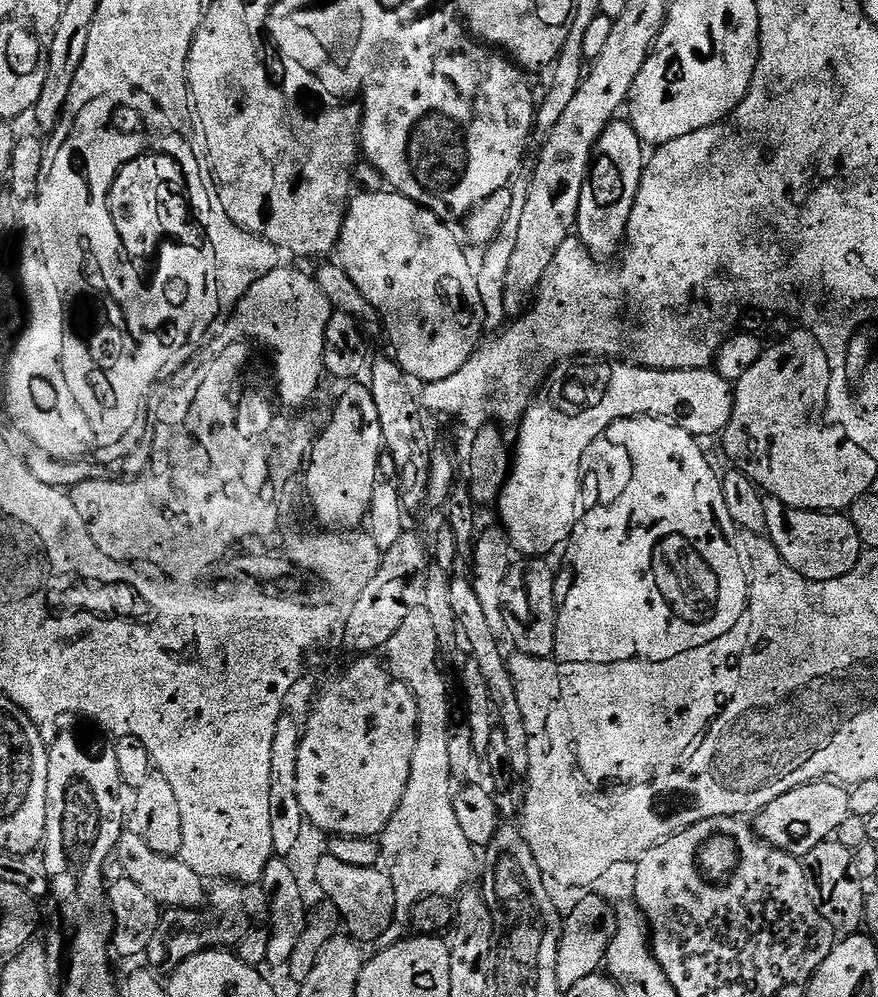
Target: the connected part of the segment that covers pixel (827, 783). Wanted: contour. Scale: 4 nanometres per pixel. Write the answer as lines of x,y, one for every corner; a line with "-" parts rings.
831,779
815,780
782,794
782,798
774,798
770,806
755,813
754,827
757,836
770,846
803,858
807,852
814,850
814,846
833,839
838,826
842,826
849,814
848,788

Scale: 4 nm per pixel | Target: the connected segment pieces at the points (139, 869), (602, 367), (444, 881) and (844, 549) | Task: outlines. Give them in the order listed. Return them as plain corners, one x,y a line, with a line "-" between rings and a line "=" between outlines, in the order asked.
125,830
121,834
120,841
116,843
114,859
122,864
125,870
124,879
130,882
138,882
154,902
165,909
191,908
199,910
206,904
206,880
199,876
186,862
175,856
163,856
154,850
140,837
139,831
=
577,356
556,365
544,378
543,384
536,390
531,404
524,412
524,418
518,425
520,433
514,442
514,459
504,488
500,492
500,520
513,549
521,557
536,552
541,557
557,551
556,541
569,535
568,527
575,526
573,503
577,492
577,461
580,453
605,424
614,422
616,417
627,416
634,412
660,413
677,419
694,432
723,433
730,422
734,410
733,381
722,378
711,367
687,368
686,370
662,370
646,368
642,364
625,362
619,358
601,358
598,356
=
421,606
406,617
406,622
398,630
394,638
390,638
386,649
387,663
396,667
395,675
407,684
414,694
418,706
420,725
416,731
416,745
414,746
414,762
410,768
410,782
406,786
406,794
394,814
394,818
386,826
386,830
379,837
378,843
384,847
384,856
392,865
386,868
394,882
397,894
409,892
412,898
430,898
431,896
459,897
468,883
468,852
470,845
463,834
458,817
454,810
454,781
451,776
449,761
449,747
447,746
447,730
450,723
450,709
448,710
448,684
436,665
438,649
435,640
433,619
426,609
=
765,499
766,533
782,558
807,580
837,580
854,570
862,555
862,545
854,522
838,512
811,512
787,508
781,500

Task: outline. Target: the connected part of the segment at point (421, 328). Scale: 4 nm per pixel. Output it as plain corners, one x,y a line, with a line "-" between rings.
361,191
349,199
338,245
338,264
377,312
382,328
392,339
395,361
407,377
424,384
450,378
466,366
469,358
481,347
480,335
486,332
474,264
468,261
459,238
448,228
451,227
445,221
400,192

